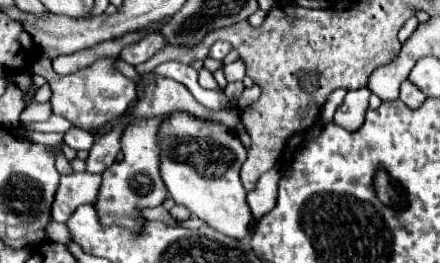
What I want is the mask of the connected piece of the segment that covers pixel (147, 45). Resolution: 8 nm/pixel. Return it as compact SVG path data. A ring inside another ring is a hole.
M149 34L149 36L145 36L139 44L131 46L131 48L125 48L125 50L121 52L121 58L123 58L127 64L137 66L137 64L141 64L141 62L147 62L147 60L149 60L157 50L161 50L163 46L167 46L167 42L165 42L159 34Z

